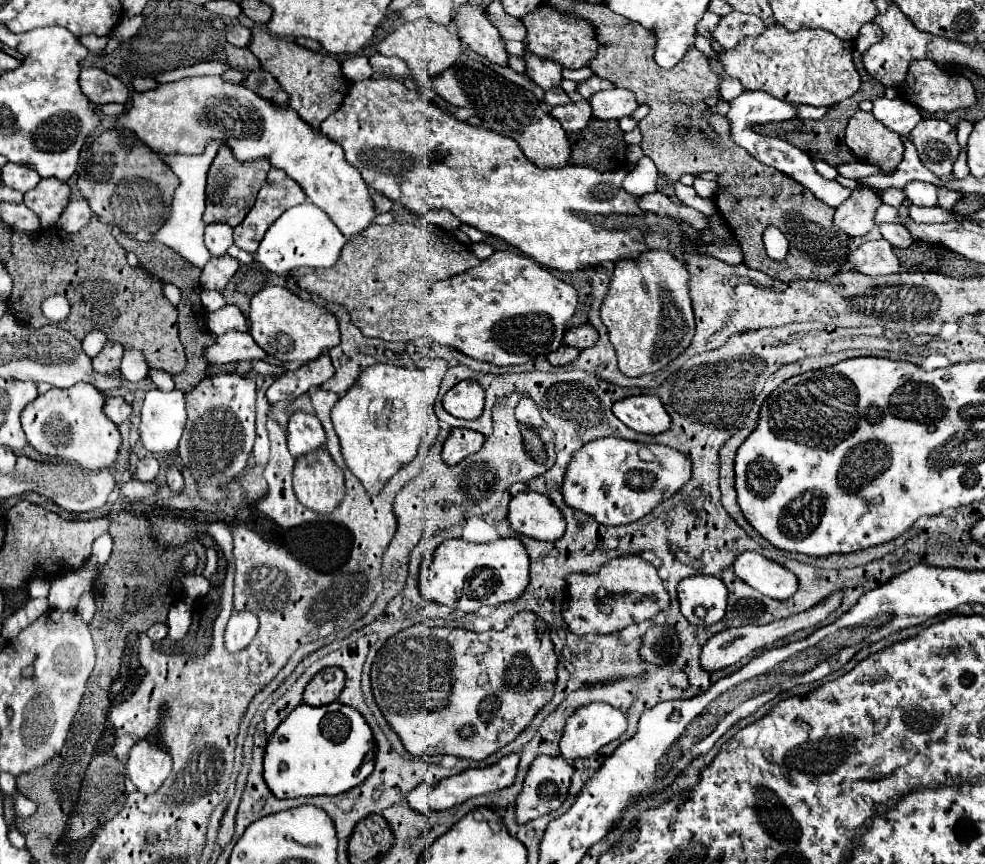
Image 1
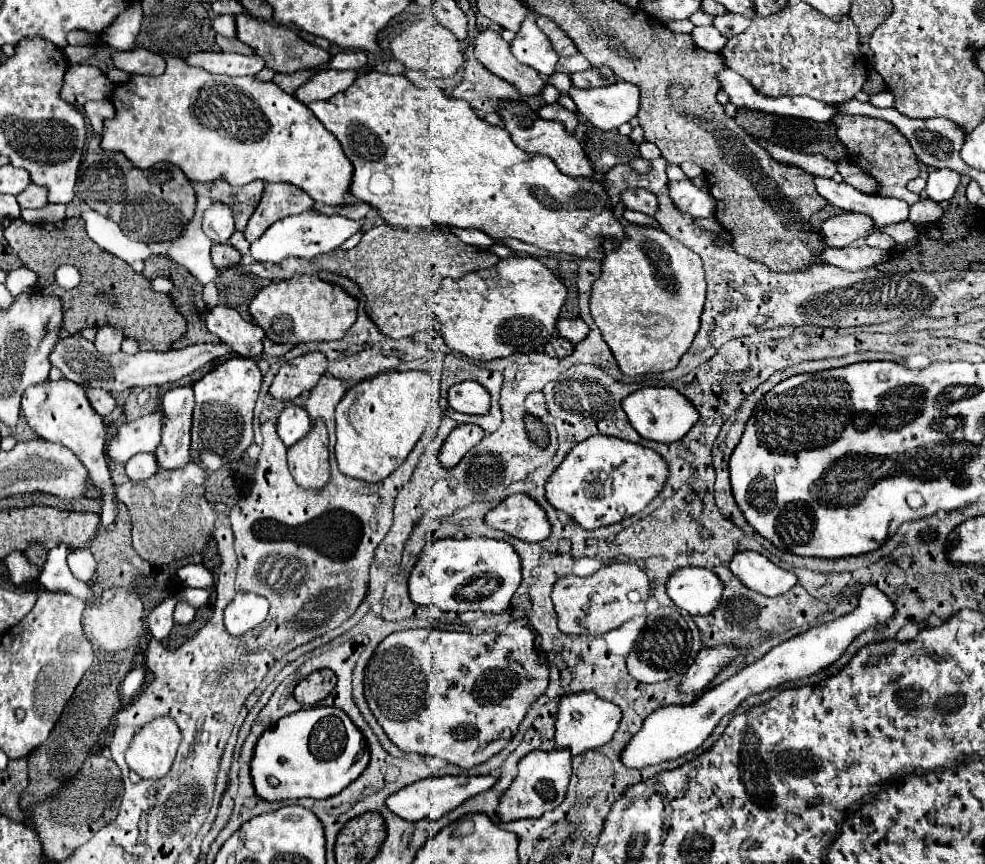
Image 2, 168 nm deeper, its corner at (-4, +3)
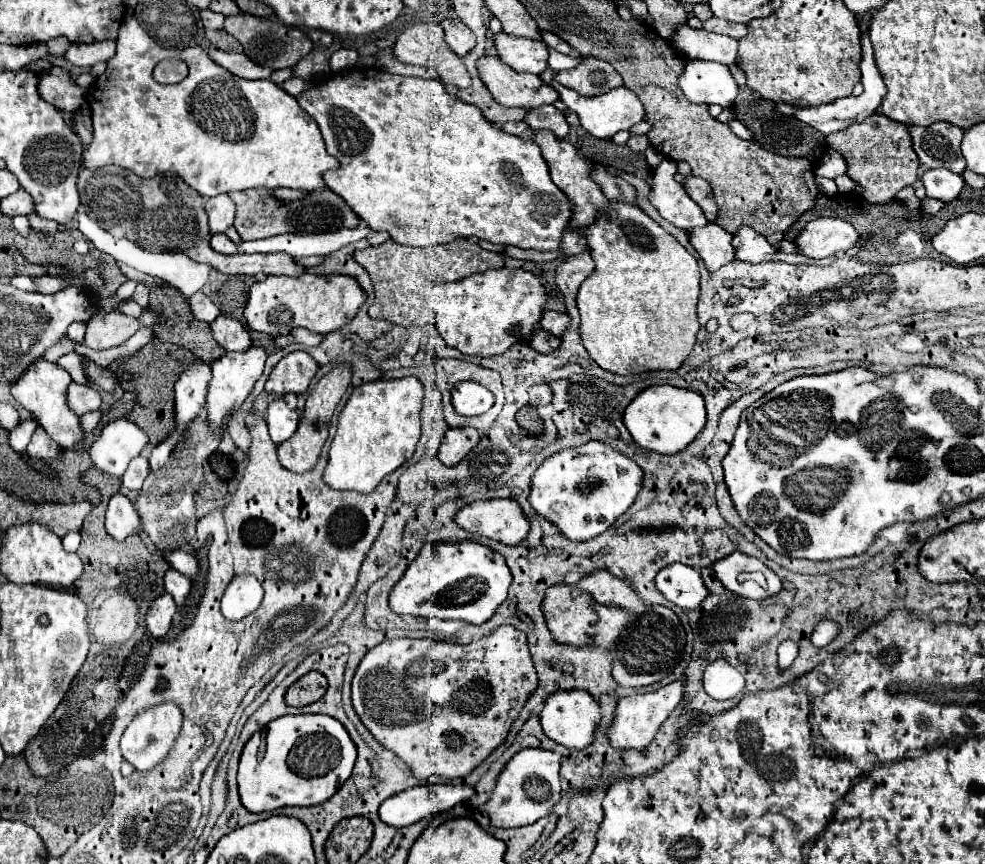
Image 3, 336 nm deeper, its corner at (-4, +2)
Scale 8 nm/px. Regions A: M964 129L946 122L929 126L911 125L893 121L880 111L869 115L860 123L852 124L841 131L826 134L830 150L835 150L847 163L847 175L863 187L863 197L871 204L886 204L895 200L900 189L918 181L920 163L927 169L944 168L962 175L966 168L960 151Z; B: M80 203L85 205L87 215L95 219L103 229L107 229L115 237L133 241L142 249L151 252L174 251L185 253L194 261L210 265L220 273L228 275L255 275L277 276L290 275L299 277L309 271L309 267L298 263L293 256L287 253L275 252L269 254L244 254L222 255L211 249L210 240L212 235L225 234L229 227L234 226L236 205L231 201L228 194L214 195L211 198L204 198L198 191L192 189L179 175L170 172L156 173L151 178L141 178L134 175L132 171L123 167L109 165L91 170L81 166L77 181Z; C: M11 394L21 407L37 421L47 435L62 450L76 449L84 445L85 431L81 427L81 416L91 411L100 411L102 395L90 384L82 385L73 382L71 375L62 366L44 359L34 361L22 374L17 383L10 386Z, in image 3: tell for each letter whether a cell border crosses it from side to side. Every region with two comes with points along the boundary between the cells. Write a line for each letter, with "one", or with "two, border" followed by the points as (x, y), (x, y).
A: two, border (908, 126), (907, 130), (910, 135), (912, 149), (920, 162)
B: two, border (205, 199), (203, 207), (207, 216), (210, 236)
C: two, border (72, 382), (68, 385), (67, 389), (67, 403), (80, 416)

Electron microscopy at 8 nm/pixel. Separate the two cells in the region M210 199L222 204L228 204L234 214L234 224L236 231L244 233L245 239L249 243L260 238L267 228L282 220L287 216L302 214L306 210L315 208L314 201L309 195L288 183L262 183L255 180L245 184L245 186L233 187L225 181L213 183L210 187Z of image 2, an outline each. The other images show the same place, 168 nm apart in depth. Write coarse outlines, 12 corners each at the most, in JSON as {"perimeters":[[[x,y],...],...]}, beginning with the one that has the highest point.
{"perimeters":[[[213,183],[210,199],[228,204],[244,233],[261,201],[264,183]],[[264,183],[244,231],[254,242],[278,220],[314,208],[293,184]]]}

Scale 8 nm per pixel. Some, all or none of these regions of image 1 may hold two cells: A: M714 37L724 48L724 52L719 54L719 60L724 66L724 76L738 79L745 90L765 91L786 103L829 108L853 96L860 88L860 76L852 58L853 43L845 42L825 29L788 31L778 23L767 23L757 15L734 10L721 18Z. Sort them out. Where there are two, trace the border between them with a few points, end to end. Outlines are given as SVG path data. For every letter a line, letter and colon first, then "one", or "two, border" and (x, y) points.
A: two, border (768, 23), (764, 31), (756, 37), (743, 38), (733, 48), (724, 50)

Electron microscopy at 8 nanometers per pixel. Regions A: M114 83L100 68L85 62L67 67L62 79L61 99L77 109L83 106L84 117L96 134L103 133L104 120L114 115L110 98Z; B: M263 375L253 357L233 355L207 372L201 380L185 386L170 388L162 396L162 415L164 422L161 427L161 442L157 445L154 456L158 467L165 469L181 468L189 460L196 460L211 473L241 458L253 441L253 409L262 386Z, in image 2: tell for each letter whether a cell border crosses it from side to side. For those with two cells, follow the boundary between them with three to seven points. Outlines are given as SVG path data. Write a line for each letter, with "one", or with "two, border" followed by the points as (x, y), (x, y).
A: two, border (109, 100), (89, 100), (82, 105)
B: two, border (193, 385), (194, 406), (191, 414), (189, 451), (191, 458)

